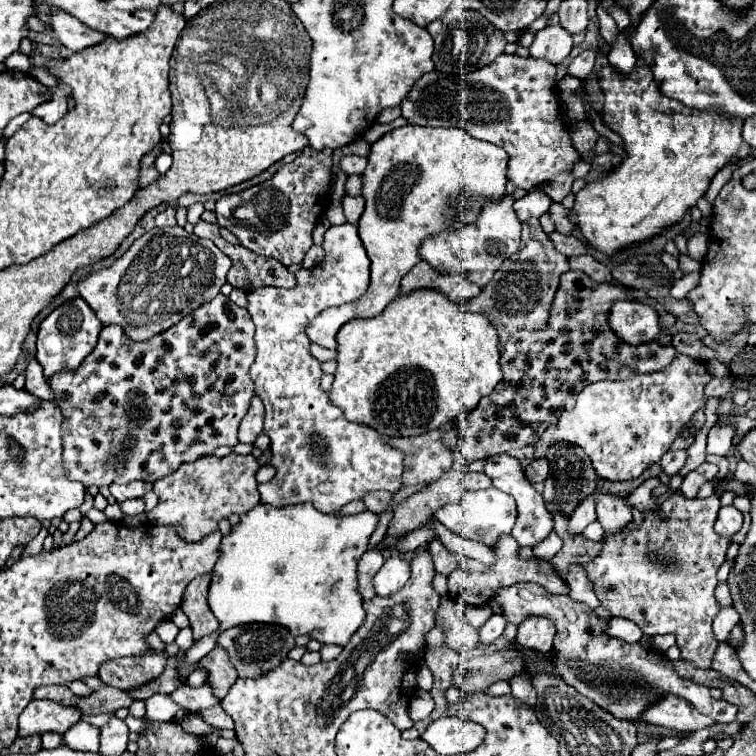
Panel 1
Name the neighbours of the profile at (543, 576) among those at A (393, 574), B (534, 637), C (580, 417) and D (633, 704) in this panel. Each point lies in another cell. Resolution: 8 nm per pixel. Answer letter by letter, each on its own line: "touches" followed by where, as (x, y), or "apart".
A: apart
B: apart
C: apart
D: touches (530, 582)

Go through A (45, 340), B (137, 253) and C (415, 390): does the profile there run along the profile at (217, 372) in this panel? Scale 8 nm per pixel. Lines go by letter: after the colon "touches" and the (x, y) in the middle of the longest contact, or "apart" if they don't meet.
A: touches (83, 360)
B: touches (163, 330)
C: apart

